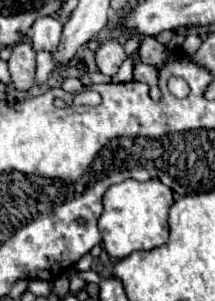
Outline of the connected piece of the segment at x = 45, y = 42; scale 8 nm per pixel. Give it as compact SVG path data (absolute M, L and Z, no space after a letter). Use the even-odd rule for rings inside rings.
M45 16L35 20L33 24L33 34L31 34L31 42L35 52L45 50L45 52L55 52L59 46L59 38L61 38L61 22L57 18Z

